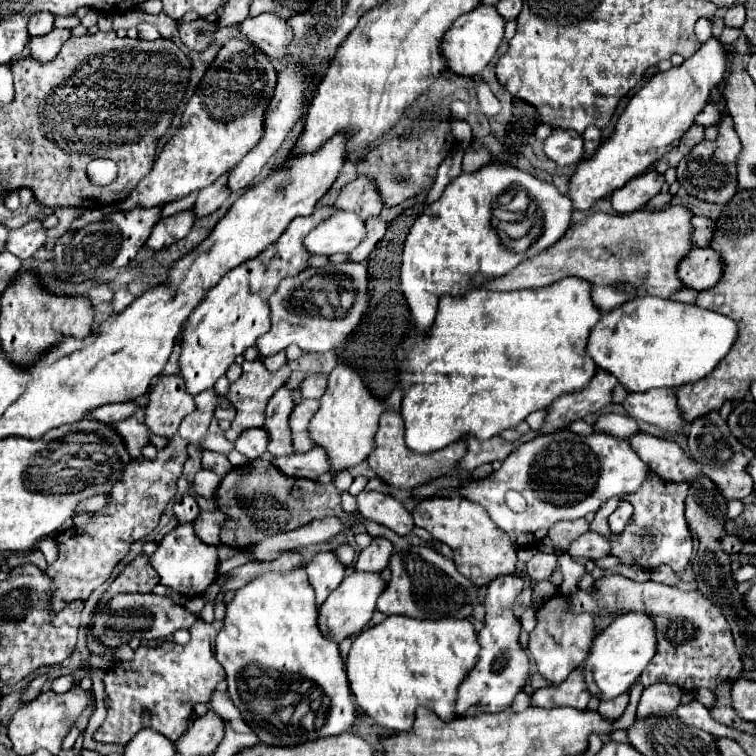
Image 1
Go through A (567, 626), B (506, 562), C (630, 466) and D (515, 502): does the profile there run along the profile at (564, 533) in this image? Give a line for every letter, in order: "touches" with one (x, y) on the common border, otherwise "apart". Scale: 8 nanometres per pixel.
A: apart
B: apart
C: touches (564, 520)
D: apart

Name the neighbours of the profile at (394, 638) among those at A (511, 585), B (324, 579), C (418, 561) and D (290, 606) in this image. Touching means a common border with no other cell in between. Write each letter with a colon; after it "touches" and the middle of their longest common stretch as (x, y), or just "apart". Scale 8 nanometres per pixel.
A: touches (467, 675)
B: apart
C: touches (427, 619)
D: touches (349, 688)

